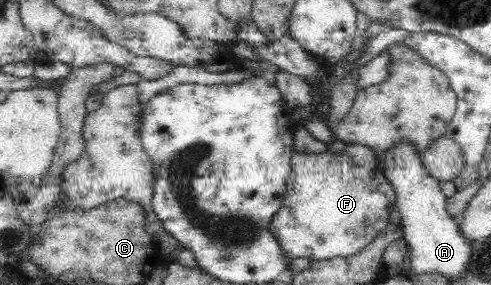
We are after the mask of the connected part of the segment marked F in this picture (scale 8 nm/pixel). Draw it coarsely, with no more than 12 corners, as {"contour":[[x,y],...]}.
{"contour":[[345,150],[295,151],[269,223],[288,260],[357,254],[396,191]]}

